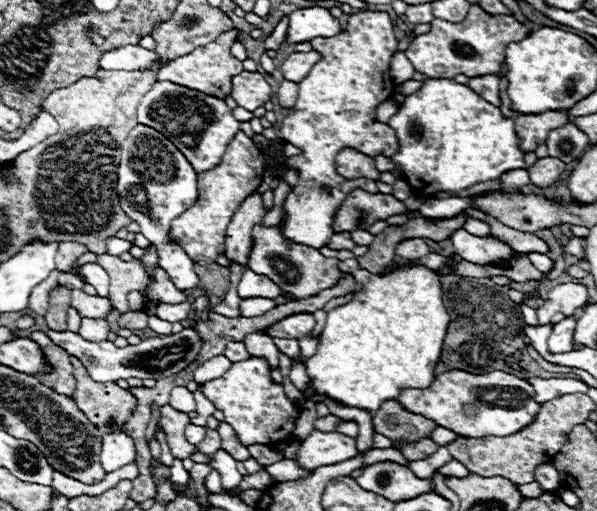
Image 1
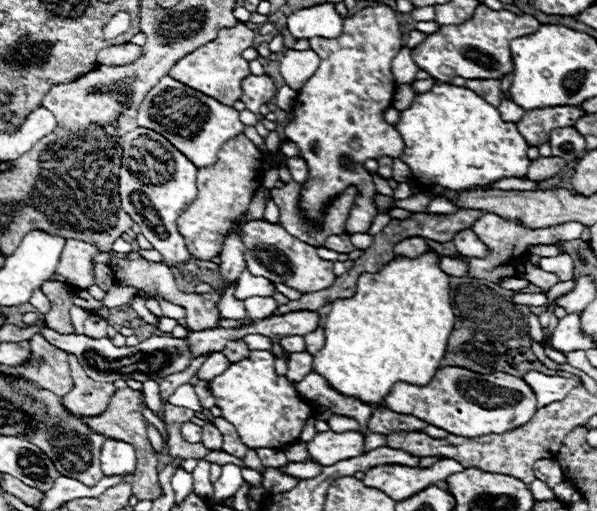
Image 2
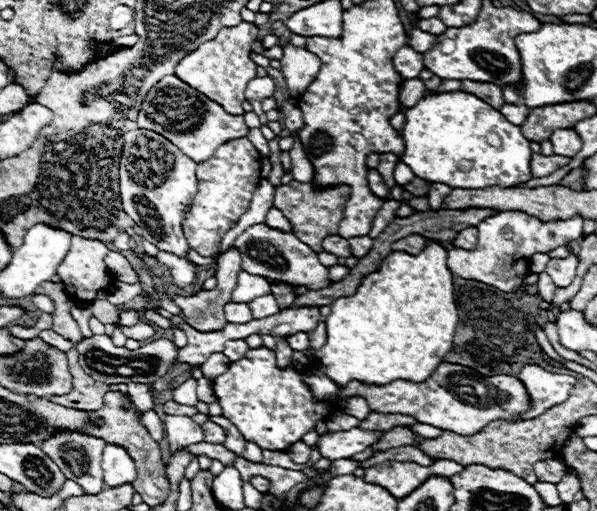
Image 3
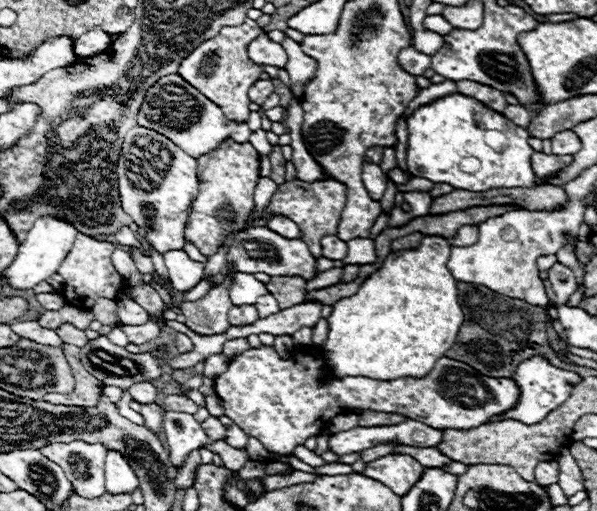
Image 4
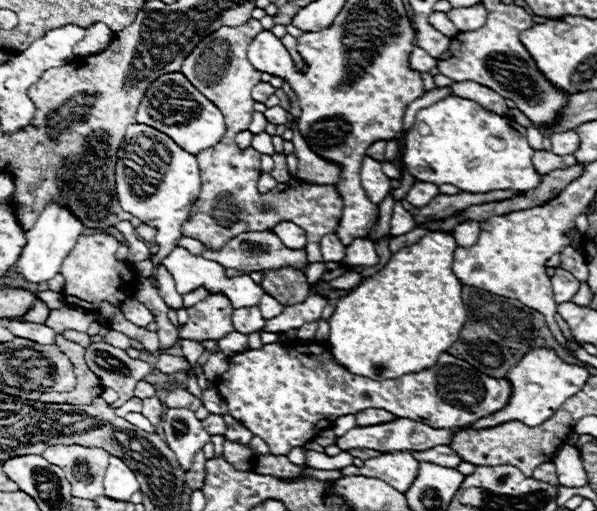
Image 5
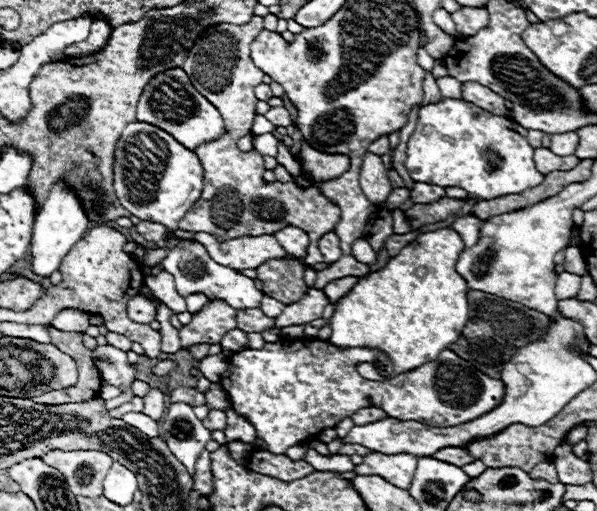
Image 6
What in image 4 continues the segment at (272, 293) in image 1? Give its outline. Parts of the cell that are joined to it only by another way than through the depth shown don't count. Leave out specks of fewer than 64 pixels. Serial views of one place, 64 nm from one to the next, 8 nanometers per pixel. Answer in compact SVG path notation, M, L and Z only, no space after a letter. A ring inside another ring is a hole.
M238 272L234 278L234 284L230 288L230 300L236 306L244 306L244 304L256 304L256 300L260 296L268 294L266 284L256 280L252 274L244 274Z

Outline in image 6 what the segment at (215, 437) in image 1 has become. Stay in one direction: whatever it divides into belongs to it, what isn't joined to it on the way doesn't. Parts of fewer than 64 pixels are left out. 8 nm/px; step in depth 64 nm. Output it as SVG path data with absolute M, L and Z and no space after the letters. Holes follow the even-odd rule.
M210 410L208 418L202 420L208 430L224 430L226 428L226 416L220 410Z

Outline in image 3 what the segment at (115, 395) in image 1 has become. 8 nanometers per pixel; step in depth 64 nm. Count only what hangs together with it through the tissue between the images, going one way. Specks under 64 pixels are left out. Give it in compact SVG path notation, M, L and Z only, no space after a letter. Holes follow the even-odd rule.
M66 352L68 356L69 371L73 378L72 392L68 396L50 396L48 400L60 404L64 408L74 410L100 410L104 406L104 394L108 392L108 384L100 384L92 380L78 364L78 352Z

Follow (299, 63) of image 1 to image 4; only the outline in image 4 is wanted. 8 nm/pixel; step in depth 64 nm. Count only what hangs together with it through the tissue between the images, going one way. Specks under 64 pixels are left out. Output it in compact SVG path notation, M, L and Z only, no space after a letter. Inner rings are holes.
M284 38L282 42L286 54L288 54L288 62L286 62L286 72L290 76L290 82L292 82L292 92L296 98L302 96L302 90L306 86L306 82L314 76L316 72L316 60L312 60L310 56L306 56L300 48L298 42L290 40L290 38Z

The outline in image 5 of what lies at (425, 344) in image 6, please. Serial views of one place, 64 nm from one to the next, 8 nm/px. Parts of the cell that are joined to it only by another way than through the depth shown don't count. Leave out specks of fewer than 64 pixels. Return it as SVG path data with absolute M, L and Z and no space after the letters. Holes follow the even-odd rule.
M428 232L418 240L418 244L402 248L392 254L386 266L370 278L364 278L358 288L336 300L334 314L328 318L330 336L326 346L330 346L332 356L348 372L356 376L366 376L372 380L390 380L432 368L442 352L446 352L460 336L466 322L466 308L462 304L462 282L452 272L452 254L456 242L452 234ZM376 370L382 370L376 374Z

